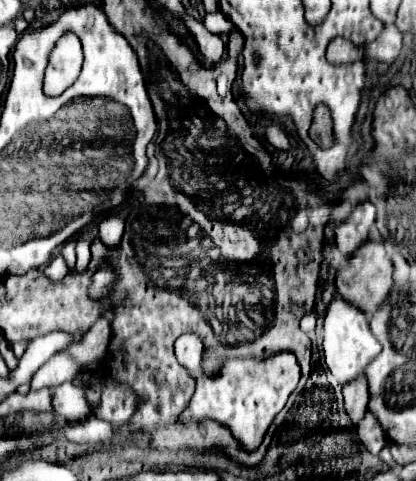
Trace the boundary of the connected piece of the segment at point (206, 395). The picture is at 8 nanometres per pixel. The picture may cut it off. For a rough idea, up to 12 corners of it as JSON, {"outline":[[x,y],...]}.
{"outline":[[204,342],[175,356],[196,379],[178,422],[216,420],[254,452],[300,380],[292,352],[202,370]]}

